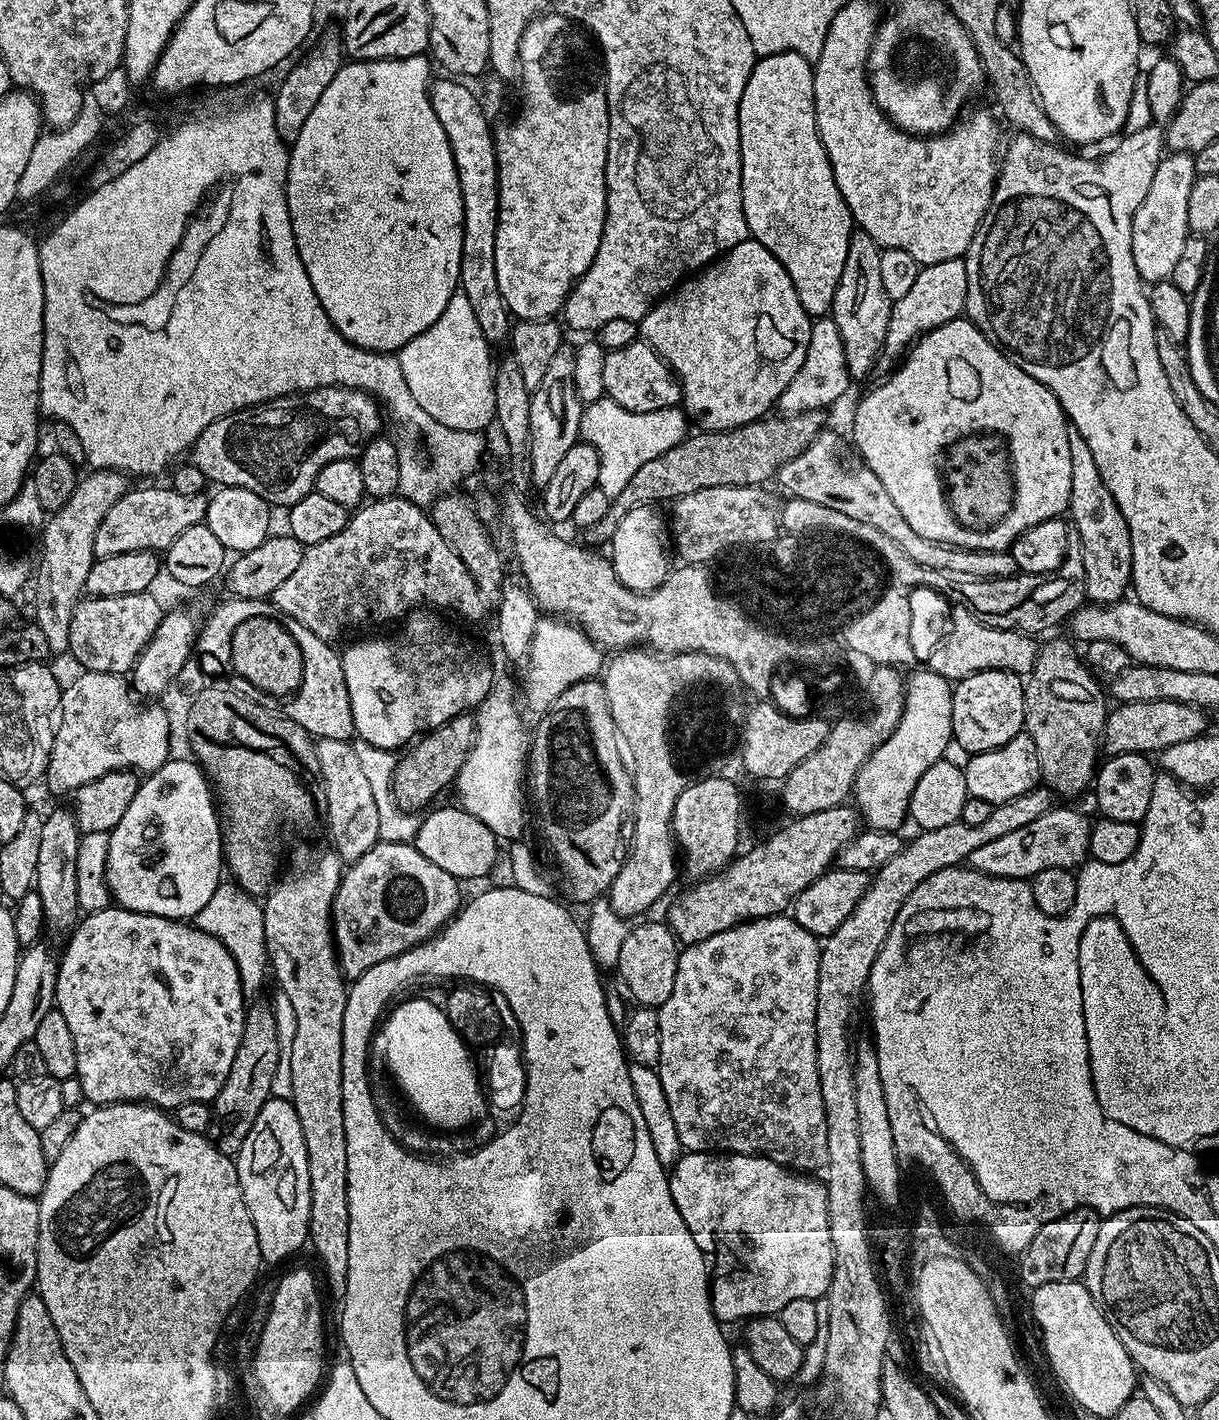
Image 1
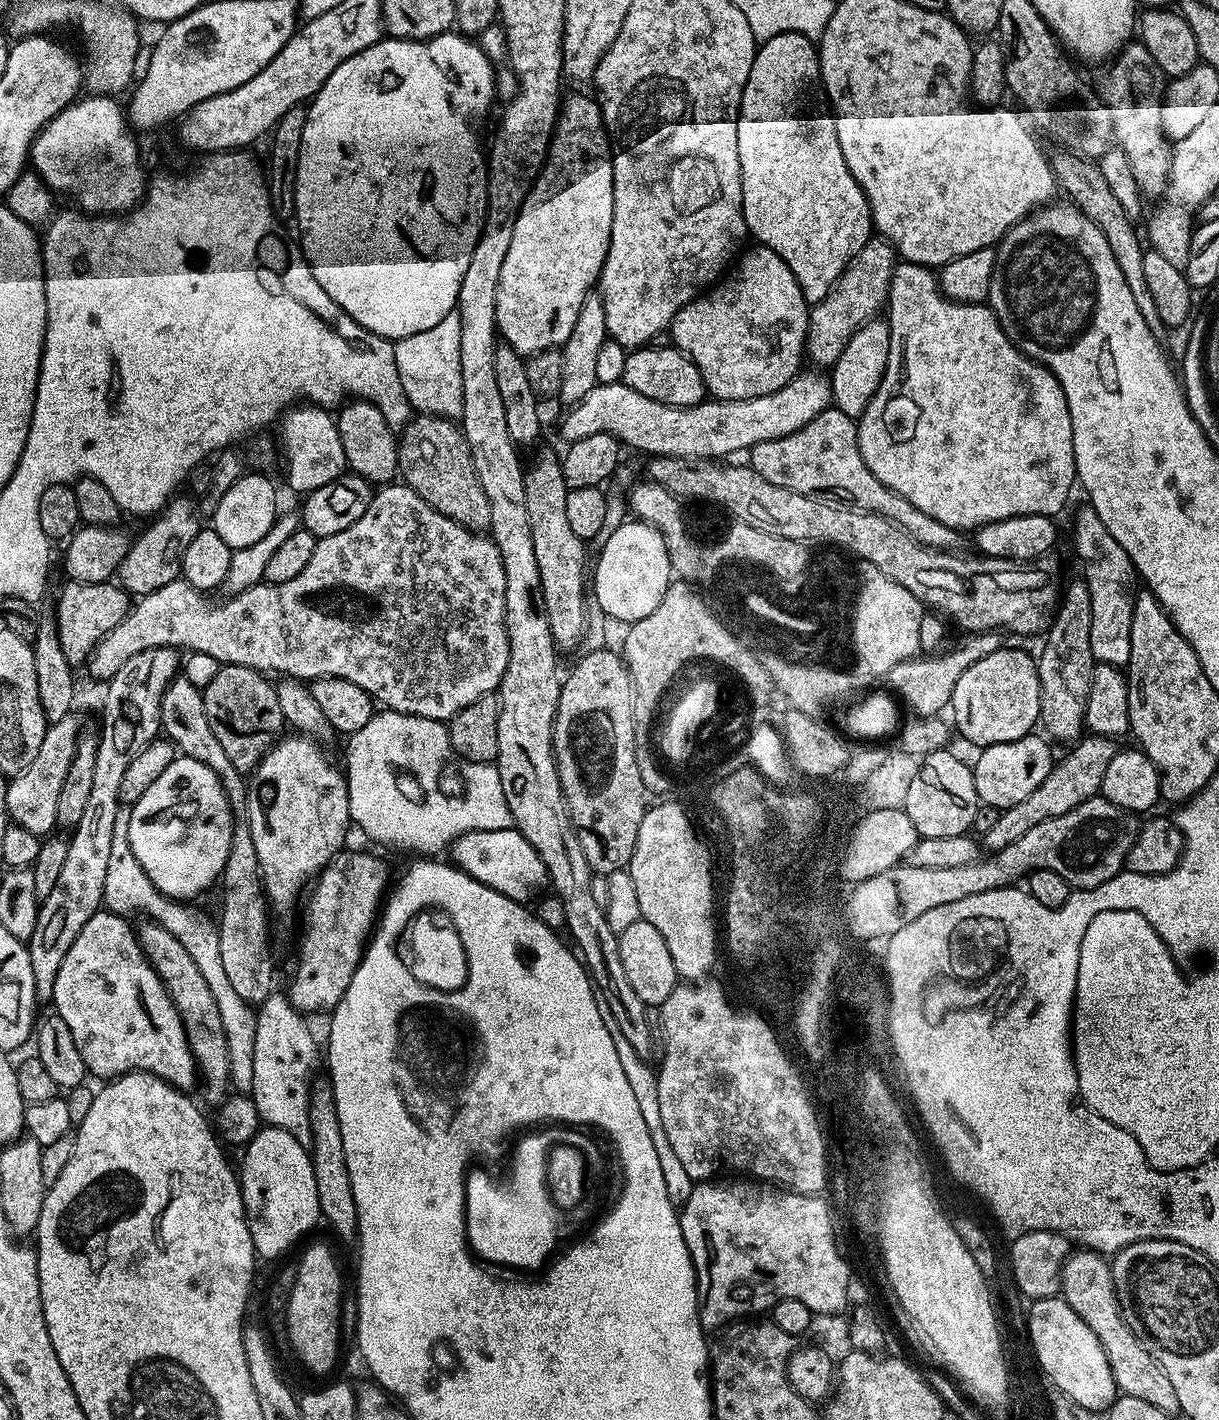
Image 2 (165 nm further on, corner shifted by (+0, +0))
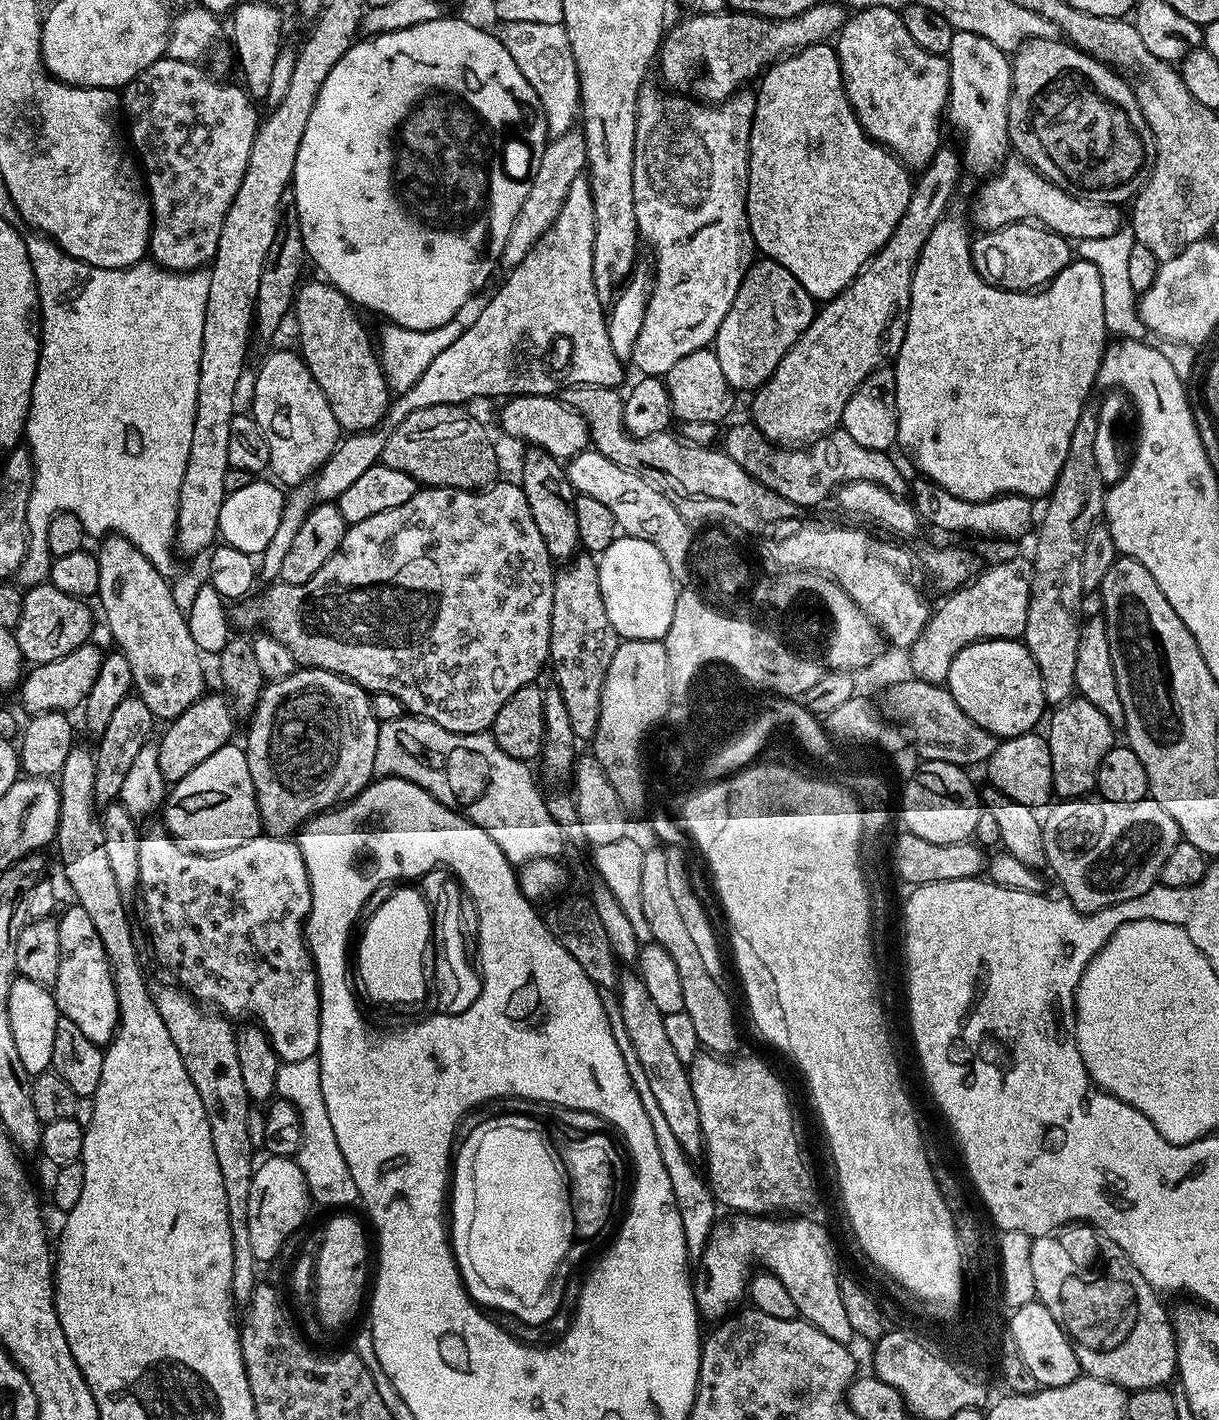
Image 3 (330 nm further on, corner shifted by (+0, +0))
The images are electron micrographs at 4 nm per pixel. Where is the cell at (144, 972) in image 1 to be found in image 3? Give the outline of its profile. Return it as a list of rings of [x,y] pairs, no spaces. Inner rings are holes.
[[[73,903],[71,907],[58,916],[56,925],[60,947],[58,978],[54,985],[56,1006],[61,1016],[70,1018],[70,1022],[74,1022],[74,1026],[90,1038],[90,1042],[107,1046],[111,1044],[116,1026],[120,1023],[120,1003],[116,997],[112,964],[102,946],[102,938],[98,938],[94,930],[94,922],[90,922],[90,914],[86,914],[78,903]]]

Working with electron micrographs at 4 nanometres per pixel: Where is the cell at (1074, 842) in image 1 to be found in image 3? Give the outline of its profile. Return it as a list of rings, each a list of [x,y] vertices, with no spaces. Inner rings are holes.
[[[1150,798],[1138,802],[1060,800],[1047,812],[1048,817],[1042,820],[1047,867],[1064,887],[1066,899],[1085,914],[1112,904],[1126,904],[1157,887],[1162,866],[1178,843],[1174,818]]]

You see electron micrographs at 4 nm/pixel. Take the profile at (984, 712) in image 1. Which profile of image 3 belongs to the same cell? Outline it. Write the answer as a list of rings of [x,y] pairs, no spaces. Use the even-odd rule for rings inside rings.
[[[1019,639],[977,640],[966,646],[950,662],[946,687],[960,709],[997,738],[1023,736],[1045,719],[1042,678],[1030,650]]]

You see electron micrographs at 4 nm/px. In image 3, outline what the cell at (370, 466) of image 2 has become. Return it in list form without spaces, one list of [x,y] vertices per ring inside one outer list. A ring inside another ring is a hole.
[[[323,279],[307,280],[297,287],[294,297],[294,317],[300,331],[299,355],[322,394],[326,394],[326,402],[330,402],[330,410],[341,429],[348,434],[368,432],[383,421],[390,403],[390,389],[373,337],[372,340],[368,337],[347,296]]]

